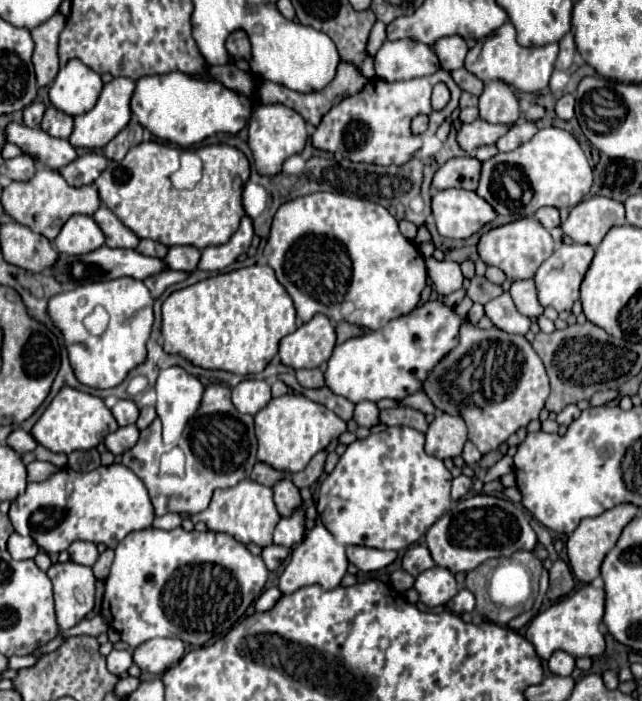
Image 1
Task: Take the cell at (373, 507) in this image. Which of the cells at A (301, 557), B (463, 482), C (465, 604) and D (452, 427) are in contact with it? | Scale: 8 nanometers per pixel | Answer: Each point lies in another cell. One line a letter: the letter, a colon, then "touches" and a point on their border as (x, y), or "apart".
A: touches (332, 534)
B: touches (450, 490)
C: apart
D: touches (427, 451)

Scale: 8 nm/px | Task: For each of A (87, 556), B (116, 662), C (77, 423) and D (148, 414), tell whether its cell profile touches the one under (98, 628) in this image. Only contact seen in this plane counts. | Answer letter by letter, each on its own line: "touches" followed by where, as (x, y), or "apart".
A: apart
B: apart
C: apart
D: apart

